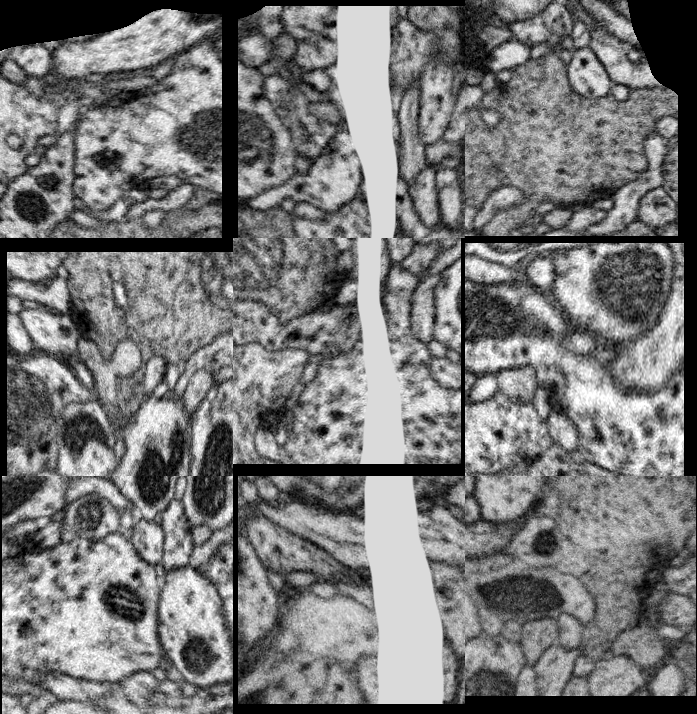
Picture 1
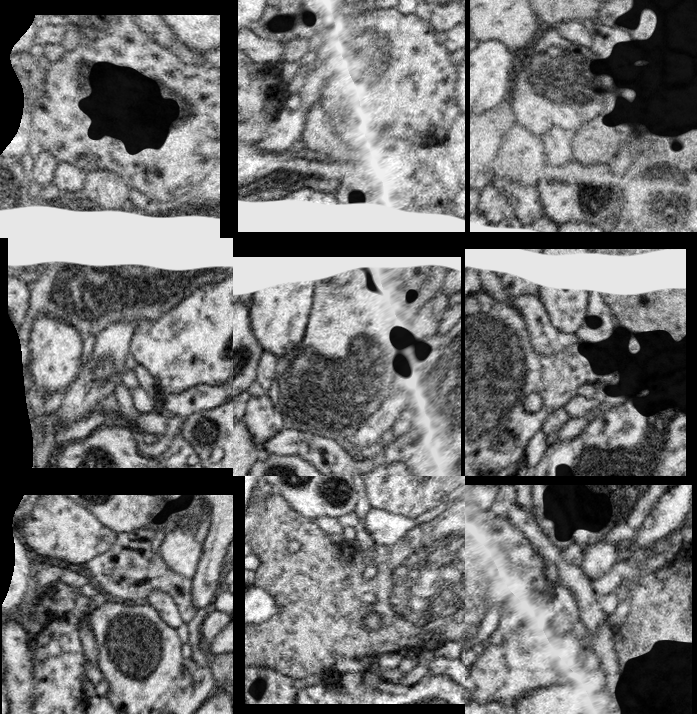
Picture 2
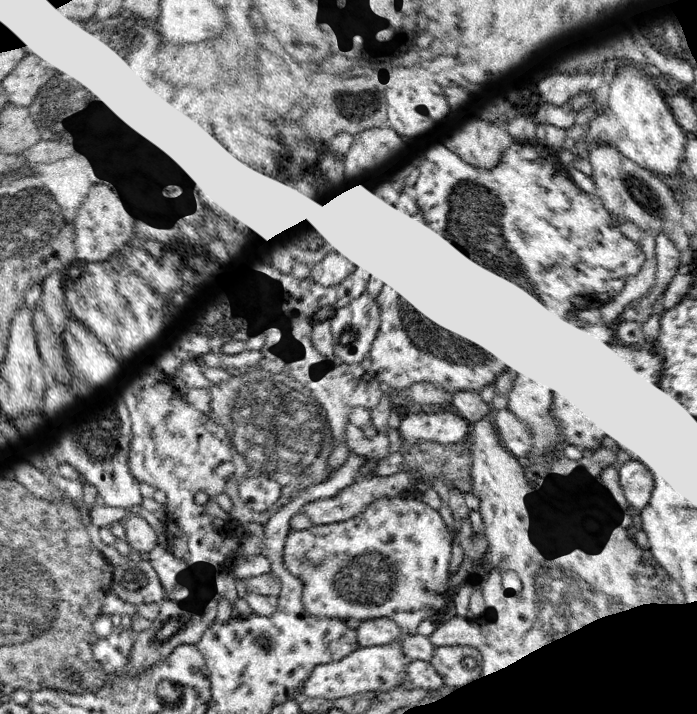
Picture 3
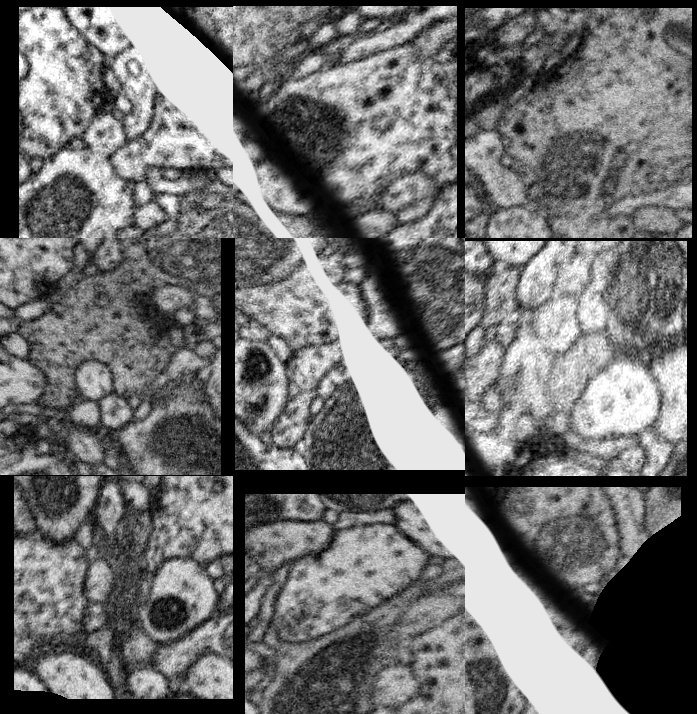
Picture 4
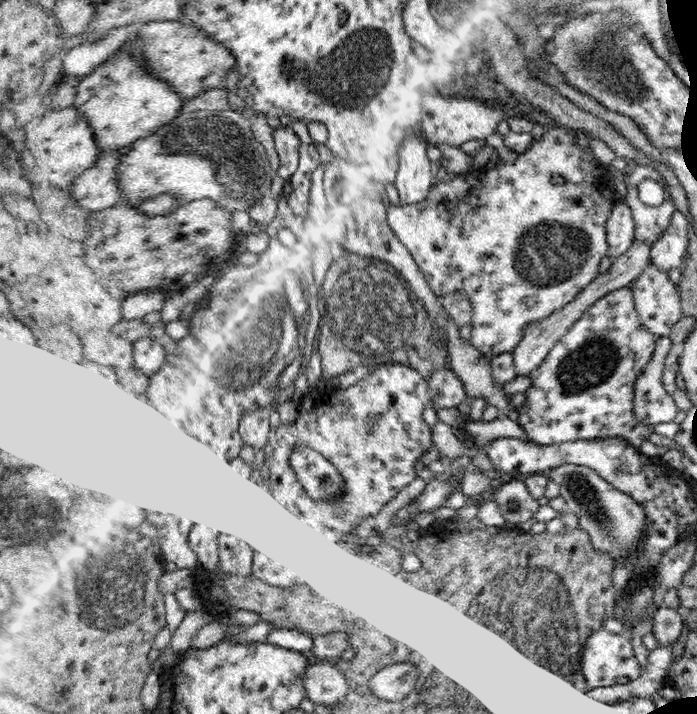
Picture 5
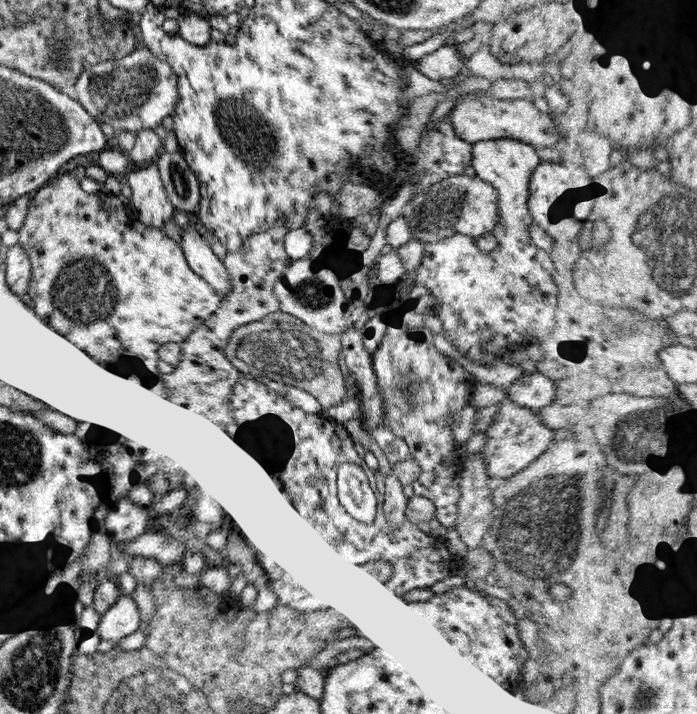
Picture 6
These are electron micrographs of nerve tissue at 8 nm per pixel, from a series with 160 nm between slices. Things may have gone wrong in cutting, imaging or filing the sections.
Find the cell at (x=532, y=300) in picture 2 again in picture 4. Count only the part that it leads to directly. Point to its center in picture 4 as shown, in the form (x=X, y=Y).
(x=318, y=138)

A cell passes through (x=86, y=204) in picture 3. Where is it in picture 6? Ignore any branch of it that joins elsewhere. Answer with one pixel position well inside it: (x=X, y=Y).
(x=515, y=444)

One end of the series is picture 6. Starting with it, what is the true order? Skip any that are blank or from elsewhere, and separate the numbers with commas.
6, 5, 3, 4, 2, 1

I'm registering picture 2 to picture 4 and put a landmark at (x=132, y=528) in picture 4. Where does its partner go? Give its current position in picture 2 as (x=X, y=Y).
(x=137, y=558)

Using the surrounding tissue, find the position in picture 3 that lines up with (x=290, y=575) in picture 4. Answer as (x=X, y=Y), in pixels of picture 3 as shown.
(x=504, y=139)

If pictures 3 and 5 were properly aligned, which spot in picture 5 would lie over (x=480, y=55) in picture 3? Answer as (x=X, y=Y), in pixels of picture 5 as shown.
(x=14, y=67)

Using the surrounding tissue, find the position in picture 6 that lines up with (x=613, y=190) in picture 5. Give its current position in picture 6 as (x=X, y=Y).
(x=22, y=252)

